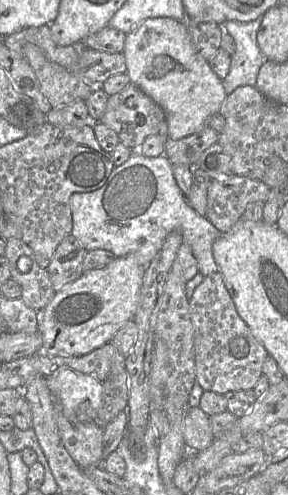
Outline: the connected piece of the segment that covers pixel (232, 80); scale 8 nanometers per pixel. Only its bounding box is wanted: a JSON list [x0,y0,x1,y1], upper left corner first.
[222,16,266,95]

